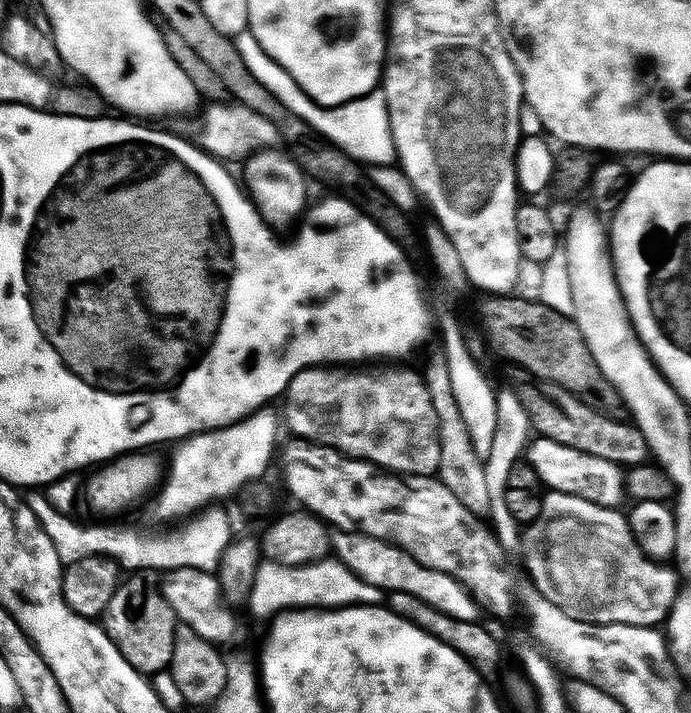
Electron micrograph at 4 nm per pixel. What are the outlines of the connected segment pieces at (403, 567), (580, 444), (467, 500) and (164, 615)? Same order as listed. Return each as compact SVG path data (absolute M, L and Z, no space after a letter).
M347 532L333 535L333 551L337 559L345 564L356 576L383 592L400 592L414 594L439 612L459 620L473 619L477 603L471 593L461 582L444 572L422 567L402 548L388 544L364 533Z
M561 391L559 395L557 405L551 404L548 400L540 400L536 404L536 409L531 409L531 423L541 437L552 439L562 446L572 447L582 454L605 459L606 462L617 464L624 470L649 463L650 451L646 438L637 427L628 422L622 424L618 420L611 420L608 417L611 415L597 410L587 399L576 396L573 392Z
M442 352L436 354L432 369L426 372L425 384L430 390L437 423L440 426L442 462L440 463L438 478L471 513L479 518L484 518L487 517L486 514L490 508L494 506L494 501L490 498L490 492L486 483L485 463L477 455L471 435L466 424L464 424L462 412L460 412L453 392L447 358Z
M144 569L133 573L127 580L118 588L104 615L104 629L135 669L144 675L154 676L167 667L169 669L173 663L178 635L176 613L161 590L163 573Z

